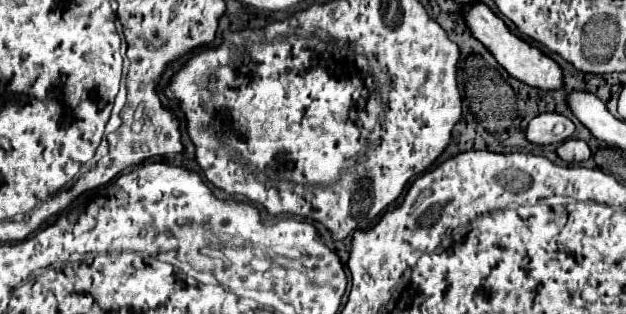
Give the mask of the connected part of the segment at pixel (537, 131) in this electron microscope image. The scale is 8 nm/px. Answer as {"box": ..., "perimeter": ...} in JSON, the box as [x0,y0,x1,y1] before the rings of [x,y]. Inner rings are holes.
{"box":[526,113,574,143],"perimeter":[[[540,113],[528,123],[526,137],[532,143],[562,143],[574,133],[574,123],[560,113]]]}

